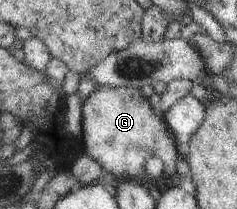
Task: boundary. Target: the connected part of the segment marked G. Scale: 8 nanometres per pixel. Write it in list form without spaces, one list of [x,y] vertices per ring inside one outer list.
[[[102,86],[95,90],[82,102],[82,119],[80,122],[80,138],[82,137],[83,154],[92,158],[102,170],[112,176],[116,182],[141,180],[143,167],[149,158],[160,159],[164,165],[161,177],[164,179],[174,176],[175,164],[179,154],[173,139],[168,132],[162,117],[154,114],[148,100],[140,94],[141,90],[130,87]]]

